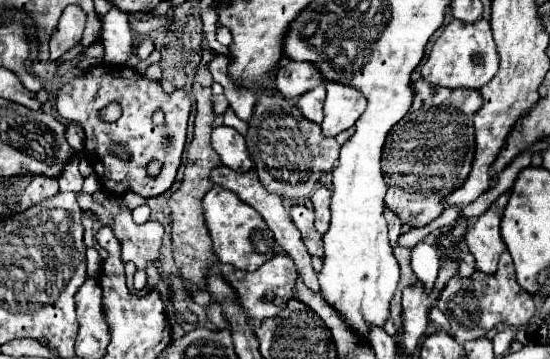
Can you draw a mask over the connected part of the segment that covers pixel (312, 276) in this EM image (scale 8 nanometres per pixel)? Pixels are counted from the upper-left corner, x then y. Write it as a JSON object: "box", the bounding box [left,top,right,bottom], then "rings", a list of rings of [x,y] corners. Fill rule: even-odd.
{"box":[210,165,320,291],"rings":[[[218,165],[216,169],[212,169],[210,179],[212,179],[214,185],[222,185],[224,189],[234,191],[244,203],[248,203],[250,207],[254,207],[254,209],[264,217],[264,221],[268,223],[270,231],[274,233],[274,239],[276,239],[276,241],[280,243],[280,247],[294,259],[296,269],[300,271],[304,283],[306,283],[312,291],[320,291],[320,285],[318,285],[318,273],[314,271],[314,267],[312,267],[312,263],[310,263],[310,253],[306,251],[306,245],[302,243],[302,239],[300,239],[300,231],[294,227],[294,223],[292,223],[292,219],[290,219],[290,213],[284,209],[284,205],[282,205],[282,197],[276,195],[276,193],[268,193],[268,191],[260,185],[260,179],[258,179],[258,175],[256,175],[254,169],[250,169],[250,171],[246,171],[246,173],[238,173],[238,171],[234,171],[234,169],[226,167],[226,165]]]}

